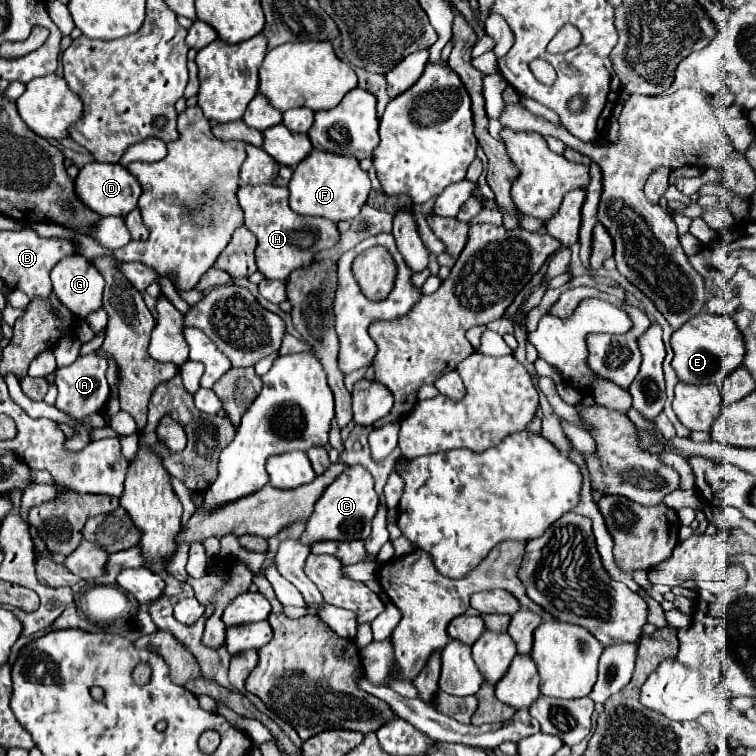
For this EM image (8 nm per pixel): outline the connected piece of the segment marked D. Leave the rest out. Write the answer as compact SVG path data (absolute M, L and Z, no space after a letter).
M91 162L79 170L75 178L75 194L87 208L97 212L99 216L125 216L137 208L137 200L141 196L141 186L133 174L121 164L107 164L107 162Z

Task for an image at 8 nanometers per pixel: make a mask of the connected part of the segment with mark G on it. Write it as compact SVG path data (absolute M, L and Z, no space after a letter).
M81 254L63 258L51 270L51 284L57 300L75 318L87 318L91 312L103 306L101 300L105 280L93 266L93 262L89 262Z

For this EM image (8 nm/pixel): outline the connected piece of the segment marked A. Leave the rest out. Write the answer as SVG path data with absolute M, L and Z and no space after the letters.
M91 352L91 354L79 356L71 366L57 368L55 370L55 384L59 388L59 396L57 396L55 406L59 410L65 410L67 414L71 414L75 418L83 418L87 414L101 412L105 408L107 398L109 398L109 384L107 384L107 378L105 378L107 366L109 364L107 364L105 356Z

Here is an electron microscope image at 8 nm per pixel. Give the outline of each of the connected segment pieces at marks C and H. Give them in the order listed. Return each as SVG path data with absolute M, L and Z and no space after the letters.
M351 466L331 486L327 486L323 496L317 500L315 510L307 520L299 542L311 546L323 540L335 540L335 542L365 540L371 532L371 520L377 512L377 506L379 506L379 496L373 490L371 474L361 466Z
M241 186L239 188L239 204L245 210L245 226L255 234L257 238L257 250L255 260L259 266L259 272L265 278L271 280L283 280L287 284L291 272L299 268L307 268L315 262L315 256L321 250L329 250L339 242L339 230L337 224L319 218L319 216L301 216L295 214L289 204L289 190L283 186Z

